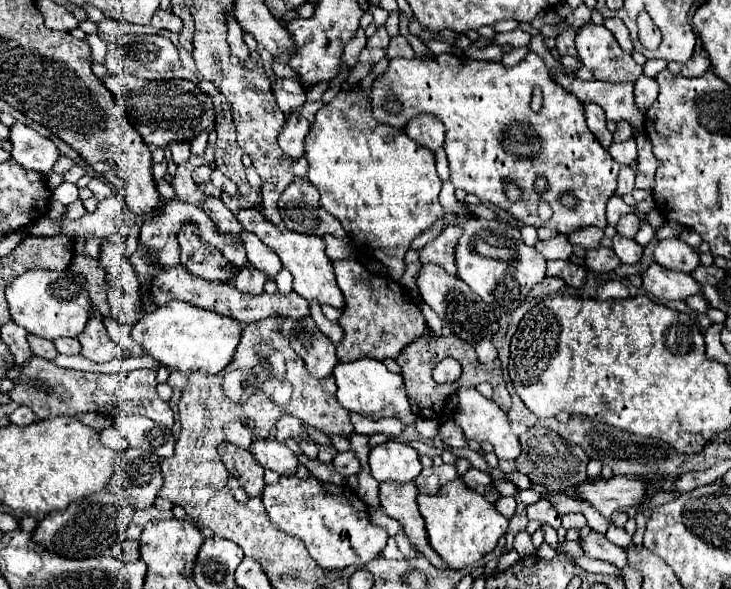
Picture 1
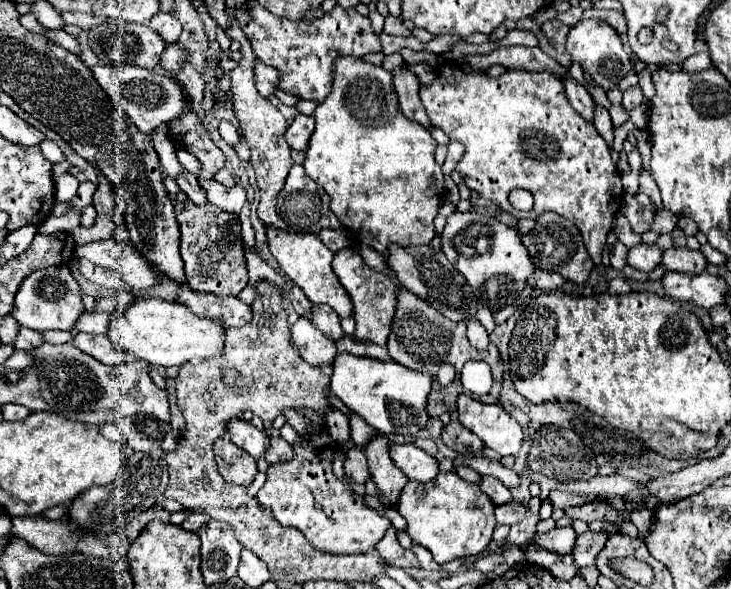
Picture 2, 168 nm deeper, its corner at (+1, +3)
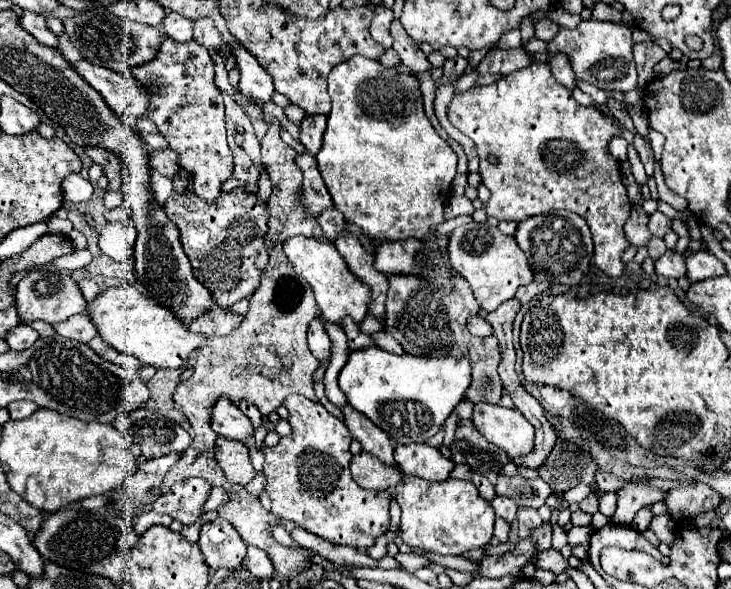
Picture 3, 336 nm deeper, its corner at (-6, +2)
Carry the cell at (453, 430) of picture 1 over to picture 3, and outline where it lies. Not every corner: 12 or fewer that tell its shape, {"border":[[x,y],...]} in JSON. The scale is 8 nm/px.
{"border":[[460,420],[452,460],[484,476],[500,474],[508,454]]}

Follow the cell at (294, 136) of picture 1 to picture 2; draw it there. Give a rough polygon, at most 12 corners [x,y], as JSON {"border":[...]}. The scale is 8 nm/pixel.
{"border":[[297,115],[285,131],[295,151],[307,151],[313,115]]}

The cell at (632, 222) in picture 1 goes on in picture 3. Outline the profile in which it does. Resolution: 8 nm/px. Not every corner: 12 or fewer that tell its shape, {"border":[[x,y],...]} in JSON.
{"border":[[662,212],[650,216],[648,228],[652,236],[664,238],[672,220]]}

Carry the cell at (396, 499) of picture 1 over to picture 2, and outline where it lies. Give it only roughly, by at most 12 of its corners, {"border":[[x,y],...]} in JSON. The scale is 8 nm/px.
{"border":[[389,439],[365,447],[379,495],[397,505],[409,479],[391,463]]}

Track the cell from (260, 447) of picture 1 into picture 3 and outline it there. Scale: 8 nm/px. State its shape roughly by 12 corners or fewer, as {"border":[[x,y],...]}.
{"border":[[224,396],[212,406],[216,434],[242,442],[254,434],[248,416]]}

